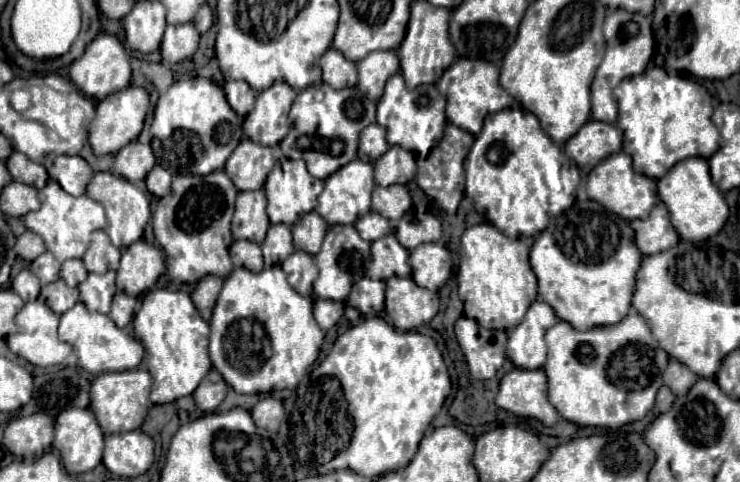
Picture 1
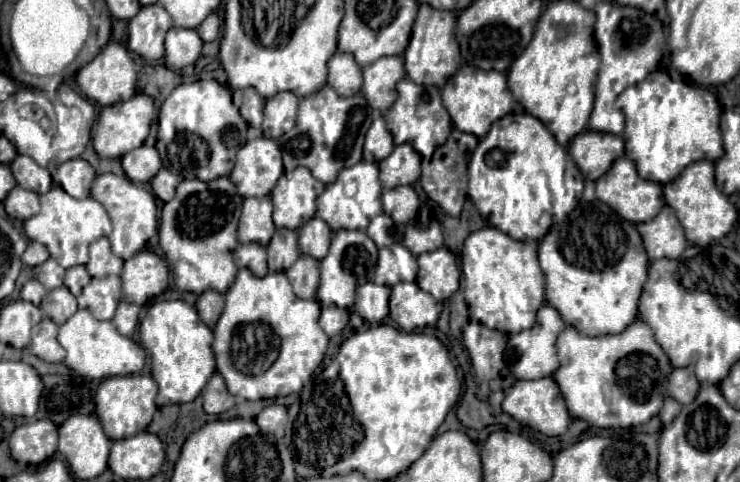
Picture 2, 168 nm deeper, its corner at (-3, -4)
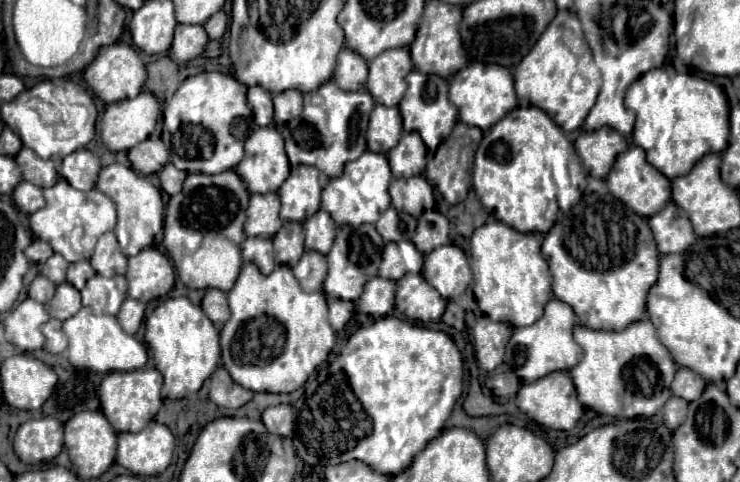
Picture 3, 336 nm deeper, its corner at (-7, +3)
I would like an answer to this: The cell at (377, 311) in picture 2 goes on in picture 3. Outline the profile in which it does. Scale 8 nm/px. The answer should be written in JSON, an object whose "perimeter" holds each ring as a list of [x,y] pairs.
{"perimeter":[[[375,276],[365,284],[363,296],[355,302],[355,308],[357,312],[369,314],[373,318],[383,318],[394,308],[395,292],[395,281]]]}

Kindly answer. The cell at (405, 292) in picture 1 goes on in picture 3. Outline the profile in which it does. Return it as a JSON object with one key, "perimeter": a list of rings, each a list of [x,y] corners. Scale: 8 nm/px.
{"perimeter":[[[405,274],[396,284],[395,310],[419,322],[433,322],[443,316],[447,300],[443,300],[421,274]]]}

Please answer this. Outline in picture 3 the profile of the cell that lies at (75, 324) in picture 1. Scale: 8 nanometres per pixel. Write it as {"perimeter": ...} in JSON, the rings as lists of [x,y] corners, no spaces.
{"perimeter":[[[81,308],[75,316],[63,322],[63,332],[69,338],[67,358],[75,368],[87,368],[93,372],[137,370],[147,362],[147,348],[135,338],[123,332],[115,316],[95,314],[91,308]]]}

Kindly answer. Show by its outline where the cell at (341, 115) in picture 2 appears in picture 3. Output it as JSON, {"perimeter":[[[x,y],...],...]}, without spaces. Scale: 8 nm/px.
{"perimeter":[[[333,80],[323,84],[319,90],[305,94],[303,114],[291,124],[285,124],[281,128],[290,165],[311,164],[329,178],[341,176],[343,166],[349,160],[357,160],[367,150],[365,130],[373,106],[375,102],[367,90],[343,92],[341,88],[335,86]]]}

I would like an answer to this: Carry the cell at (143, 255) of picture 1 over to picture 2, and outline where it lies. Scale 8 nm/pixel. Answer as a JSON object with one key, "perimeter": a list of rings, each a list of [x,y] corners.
{"perimeter":[[[141,249],[129,261],[125,261],[123,273],[123,297],[129,303],[145,305],[149,299],[161,295],[169,283],[167,263],[149,249]]]}

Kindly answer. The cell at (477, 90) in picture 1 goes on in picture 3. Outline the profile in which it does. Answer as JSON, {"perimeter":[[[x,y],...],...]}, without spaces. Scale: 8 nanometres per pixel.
{"perimeter":[[[471,62],[467,68],[459,70],[449,88],[449,100],[459,110],[459,120],[477,126],[481,130],[489,130],[493,124],[497,124],[509,110],[517,106],[517,96],[513,88],[513,74],[507,68],[499,68],[499,64],[487,64]]]}

